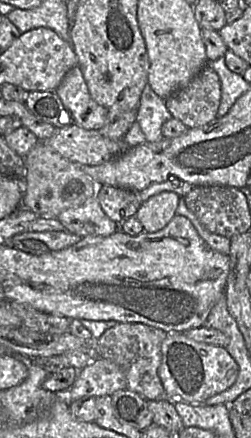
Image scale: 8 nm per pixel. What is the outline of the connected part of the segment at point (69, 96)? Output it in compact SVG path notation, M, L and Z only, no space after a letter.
M78 65L68 71L55 93L70 112L75 125L86 130L103 128L108 110L91 98Z

